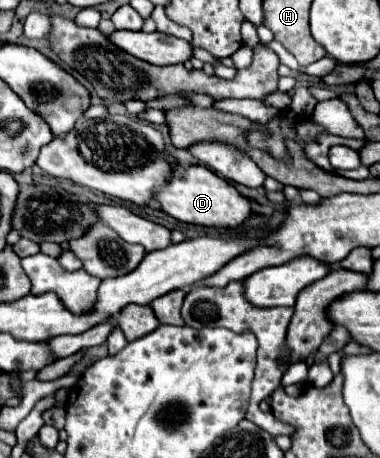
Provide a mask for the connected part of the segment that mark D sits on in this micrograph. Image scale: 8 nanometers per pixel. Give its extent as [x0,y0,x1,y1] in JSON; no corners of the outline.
[155,164,253,228]

